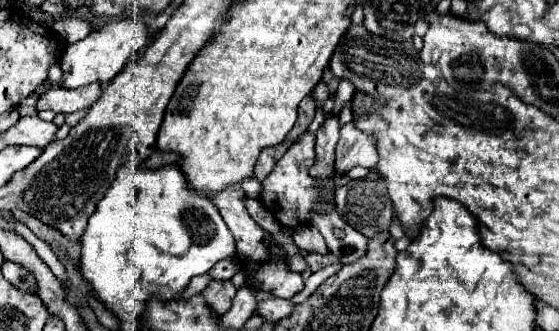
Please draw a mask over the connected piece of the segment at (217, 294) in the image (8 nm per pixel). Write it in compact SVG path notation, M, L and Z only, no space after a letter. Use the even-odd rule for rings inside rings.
M213 280L201 294L205 296L207 304L217 312L217 314L225 314L231 308L231 300L235 296L235 286L231 284L231 280Z

